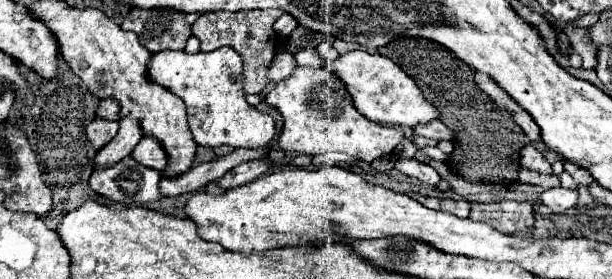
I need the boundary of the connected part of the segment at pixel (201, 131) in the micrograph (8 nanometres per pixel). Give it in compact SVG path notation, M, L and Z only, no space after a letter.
M229 47L195 55L169 49L153 53L147 65L147 75L157 85L173 91L179 99L183 99L187 111L187 123L197 145L203 147L231 145L231 147L255 149L255 147L267 147L275 135L273 119L245 101L243 61Z

